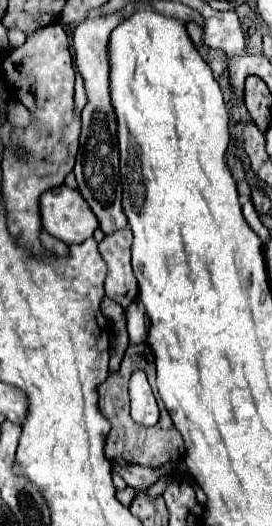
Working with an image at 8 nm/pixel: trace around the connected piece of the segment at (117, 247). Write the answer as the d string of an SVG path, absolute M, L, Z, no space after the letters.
M124 228L112 236L106 236L100 242L100 254L108 264L106 276L106 296L118 302L122 308L138 296L138 284L130 266L130 246L132 246L132 230Z

